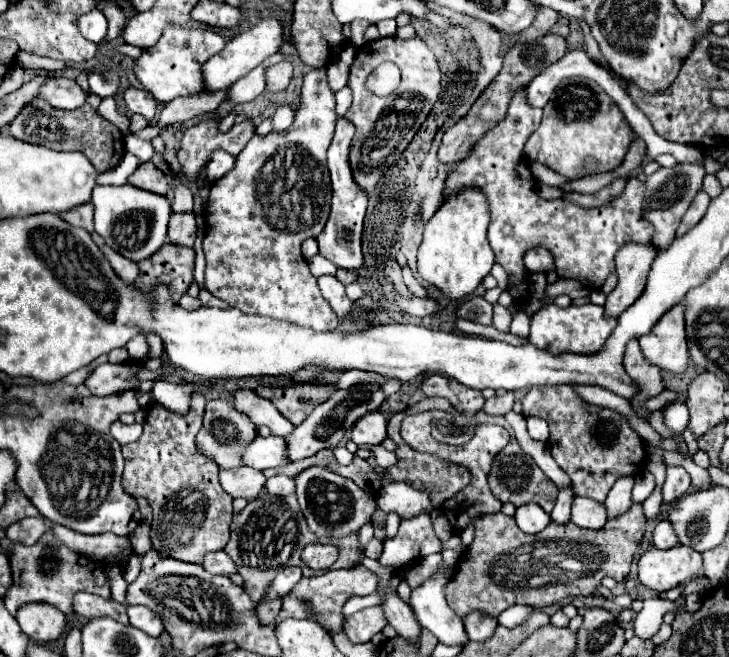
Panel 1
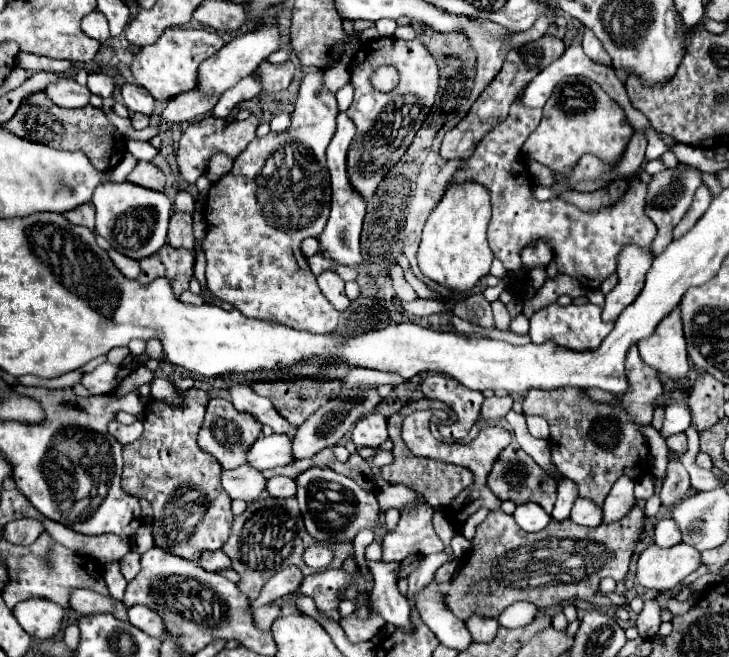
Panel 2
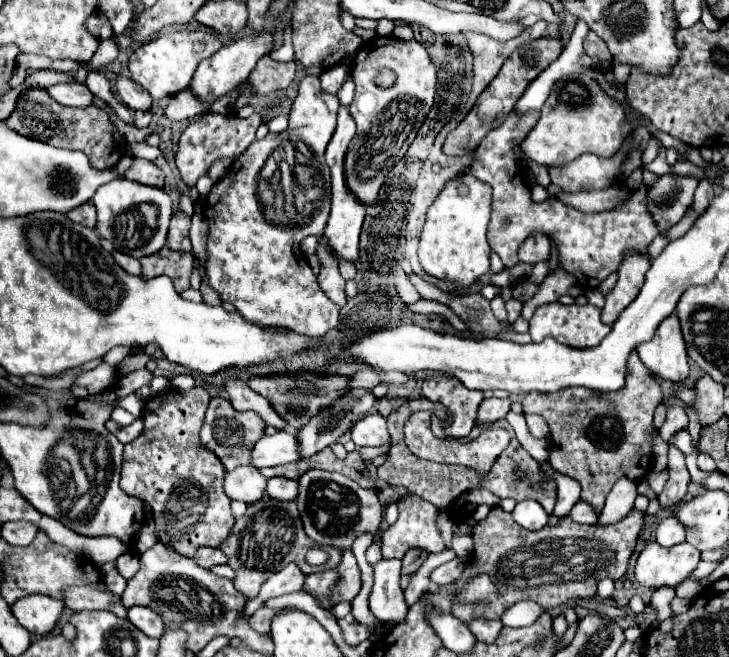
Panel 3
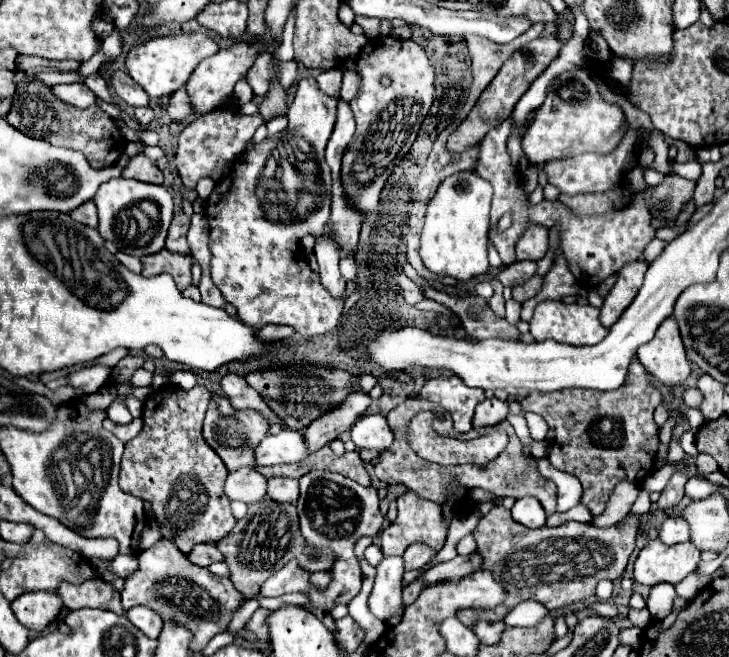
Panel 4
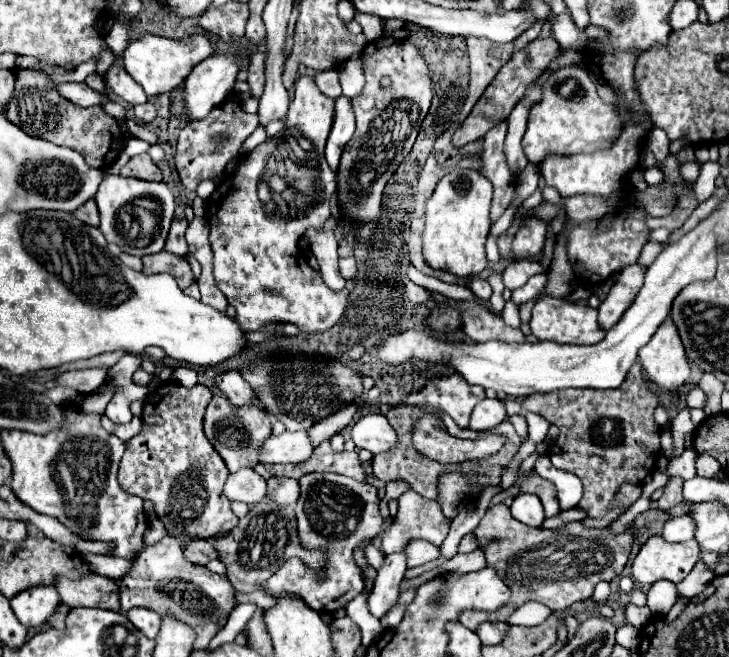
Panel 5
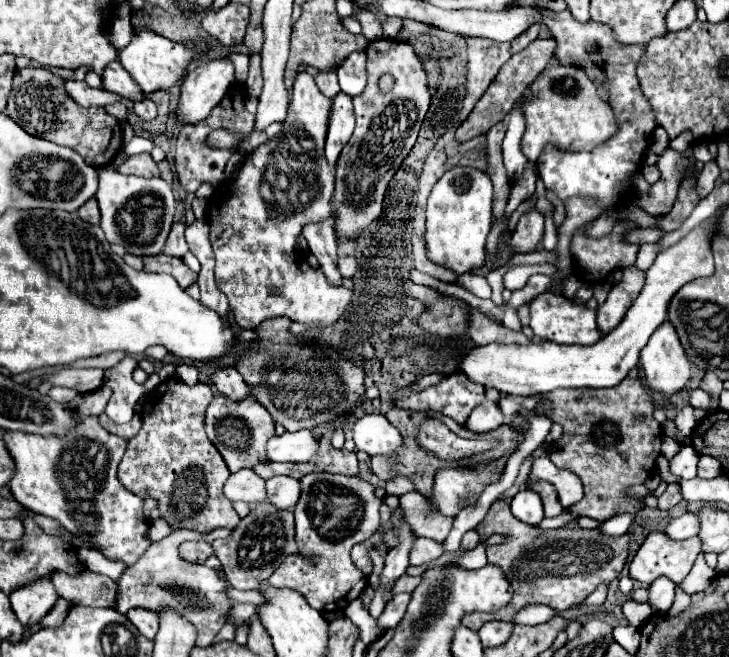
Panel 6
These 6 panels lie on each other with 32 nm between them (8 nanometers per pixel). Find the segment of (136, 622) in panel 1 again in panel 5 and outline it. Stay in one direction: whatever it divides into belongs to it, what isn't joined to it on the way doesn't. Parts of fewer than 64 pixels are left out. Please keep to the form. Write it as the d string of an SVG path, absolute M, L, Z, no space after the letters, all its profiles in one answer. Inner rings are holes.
M132 608L126 616L146 638L154 638L160 630L160 614L148 608Z

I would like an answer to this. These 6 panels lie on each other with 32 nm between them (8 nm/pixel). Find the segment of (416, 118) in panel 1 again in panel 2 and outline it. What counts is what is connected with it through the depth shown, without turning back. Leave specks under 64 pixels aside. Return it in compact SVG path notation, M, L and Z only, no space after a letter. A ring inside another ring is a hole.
M374 38L360 46L352 60L354 102L346 110L356 124L356 136L348 150L348 178L352 188L366 200L376 194L378 184L384 180L386 172L404 156L412 144L416 132L426 120L436 92L438 92L438 66L432 54L424 48L420 40L400 40L400 38ZM390 64L398 68L400 82L392 92L378 92L370 84L370 76L378 66Z

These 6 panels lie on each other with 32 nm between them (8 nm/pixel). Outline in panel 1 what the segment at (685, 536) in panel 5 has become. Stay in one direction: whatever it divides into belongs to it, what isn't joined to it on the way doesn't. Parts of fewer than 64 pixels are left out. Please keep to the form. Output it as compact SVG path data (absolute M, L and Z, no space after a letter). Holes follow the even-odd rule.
M660 520L656 530L654 530L654 538L652 538L656 548L672 548L678 544L678 536L674 532L674 526L670 520Z

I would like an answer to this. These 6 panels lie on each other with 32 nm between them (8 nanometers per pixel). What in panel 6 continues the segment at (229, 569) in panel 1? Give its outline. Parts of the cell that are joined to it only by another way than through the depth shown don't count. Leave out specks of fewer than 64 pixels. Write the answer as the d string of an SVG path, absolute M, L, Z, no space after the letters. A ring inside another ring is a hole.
M182 542L178 546L178 552L184 560L188 562L196 562L196 564L204 564L206 558L212 554L212 546L206 542Z

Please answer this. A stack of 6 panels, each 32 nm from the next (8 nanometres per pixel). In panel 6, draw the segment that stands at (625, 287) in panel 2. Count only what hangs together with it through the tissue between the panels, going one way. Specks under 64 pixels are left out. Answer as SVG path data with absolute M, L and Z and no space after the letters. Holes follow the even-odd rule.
M634 266L624 268L622 280L612 286L606 302L598 310L598 330L602 336L606 336L622 322L624 314L638 298L642 286L644 286L644 274Z

